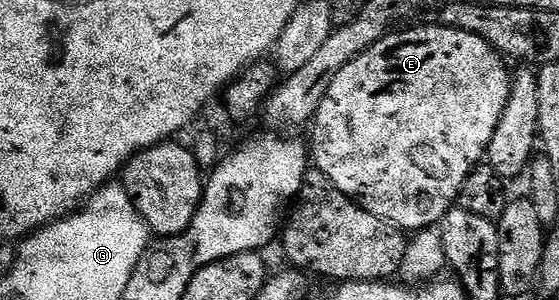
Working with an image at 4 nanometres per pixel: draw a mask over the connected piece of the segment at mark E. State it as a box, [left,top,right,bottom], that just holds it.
[310,27,513,231]

